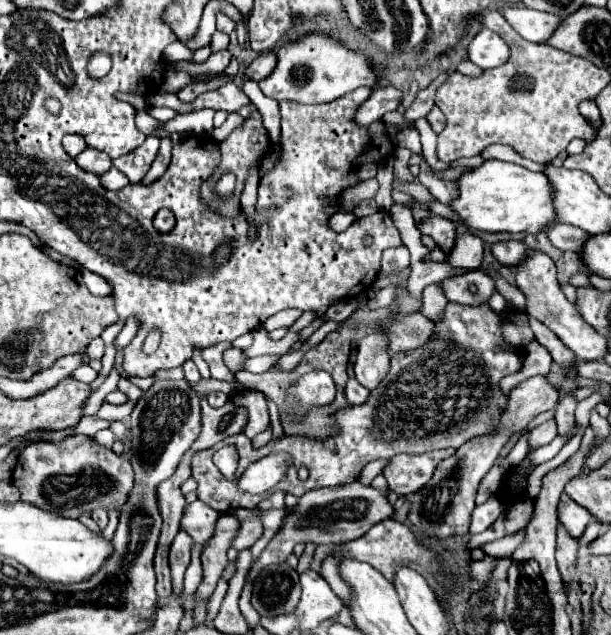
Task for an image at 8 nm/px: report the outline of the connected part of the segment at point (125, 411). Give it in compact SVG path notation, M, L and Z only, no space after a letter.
M128 401L128 403L124 403L124 405L108 405L108 403L102 403L102 407L98 409L96 417L108 419L108 421L112 421L112 419L126 421L132 409L134 409L134 403L132 403L132 401Z

